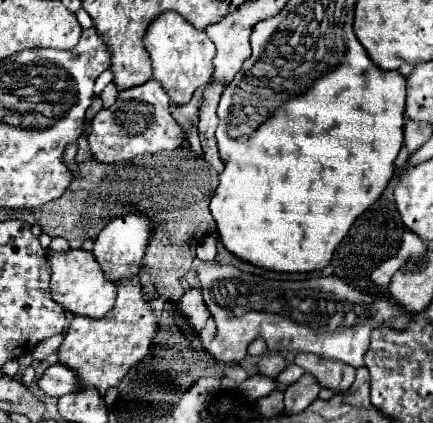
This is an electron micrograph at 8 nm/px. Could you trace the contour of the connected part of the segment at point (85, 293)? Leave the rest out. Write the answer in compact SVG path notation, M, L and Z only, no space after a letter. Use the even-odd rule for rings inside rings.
M48 250L48 262L52 266L52 278L50 278L50 294L52 300L58 302L66 312L72 312L74 316L86 316L86 318L102 318L106 312L114 306L116 300L116 286L102 276L102 270L98 268L98 262L90 252L84 250L70 250L66 254Z

